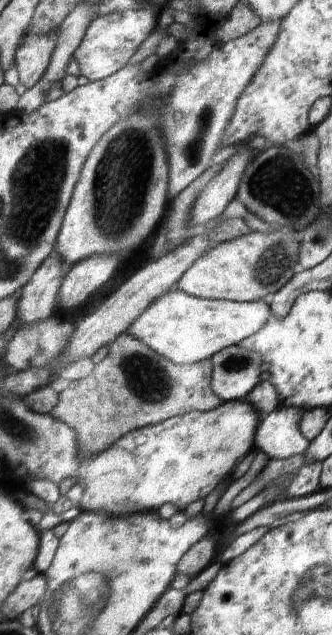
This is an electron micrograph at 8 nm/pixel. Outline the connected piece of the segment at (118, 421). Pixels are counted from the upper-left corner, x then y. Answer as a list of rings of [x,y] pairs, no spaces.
[[[130,333],[110,343],[108,355],[86,379],[70,382],[58,394],[58,403],[50,411],[52,418],[76,431],[80,453],[86,457],[100,454],[134,429],[162,423],[188,412],[215,410],[223,401],[211,387],[212,362],[172,363]]]

